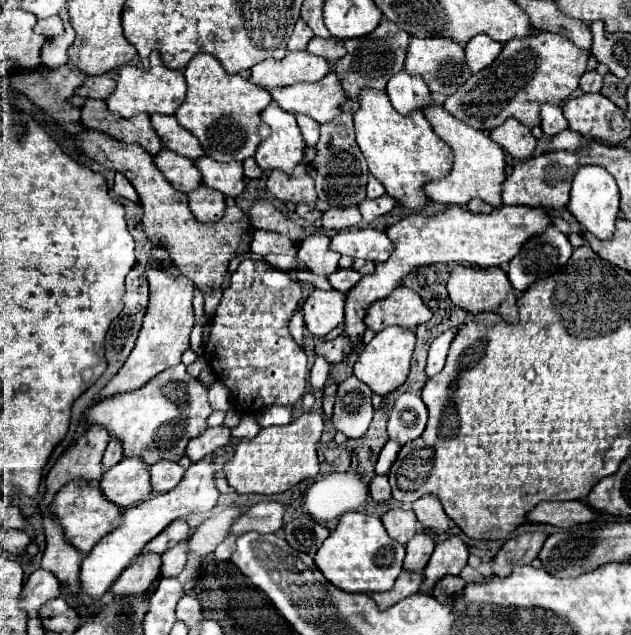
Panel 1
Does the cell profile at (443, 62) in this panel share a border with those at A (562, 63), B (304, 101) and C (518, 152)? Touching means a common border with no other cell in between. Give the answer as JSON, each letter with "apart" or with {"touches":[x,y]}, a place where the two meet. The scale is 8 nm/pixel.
{"A":{"touches":[460,86]},"B":"apart","C":"apart"}

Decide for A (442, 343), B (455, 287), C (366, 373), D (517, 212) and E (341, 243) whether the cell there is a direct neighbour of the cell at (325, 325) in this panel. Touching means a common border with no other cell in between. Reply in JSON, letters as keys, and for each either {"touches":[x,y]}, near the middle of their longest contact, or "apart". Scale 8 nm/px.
{"A":"apart","B":"apart","C":"apart","D":{"touches":[343,308]},"E":"apart"}

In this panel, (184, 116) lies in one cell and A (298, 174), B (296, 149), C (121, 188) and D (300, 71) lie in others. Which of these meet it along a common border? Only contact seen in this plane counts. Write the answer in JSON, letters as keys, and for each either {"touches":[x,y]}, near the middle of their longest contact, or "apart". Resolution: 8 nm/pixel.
{"A":"apart","B":{"touches":[266,125]},"C":"apart","D":{"touches":[258,85]}}

